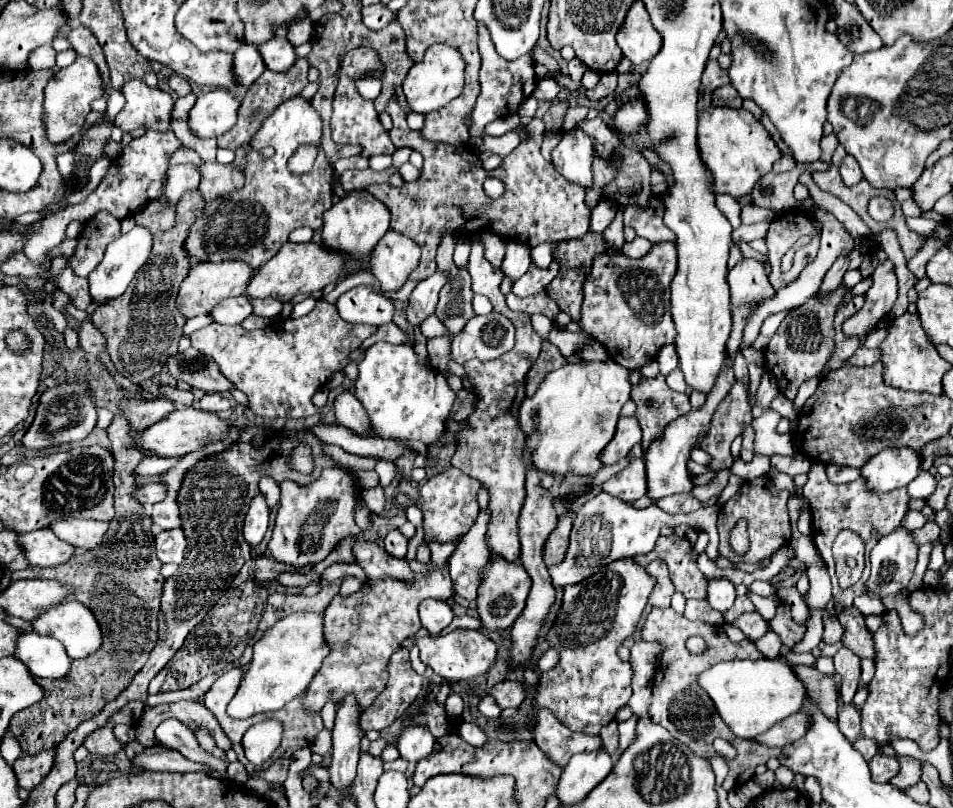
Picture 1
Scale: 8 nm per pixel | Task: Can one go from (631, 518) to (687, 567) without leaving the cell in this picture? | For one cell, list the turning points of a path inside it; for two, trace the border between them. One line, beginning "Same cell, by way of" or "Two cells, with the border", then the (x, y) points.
Two cells, with the border (634, 557), (640, 554), (650, 553), (655, 548), (655, 543), (657, 542), (657, 539), (659, 539), (660, 536)

